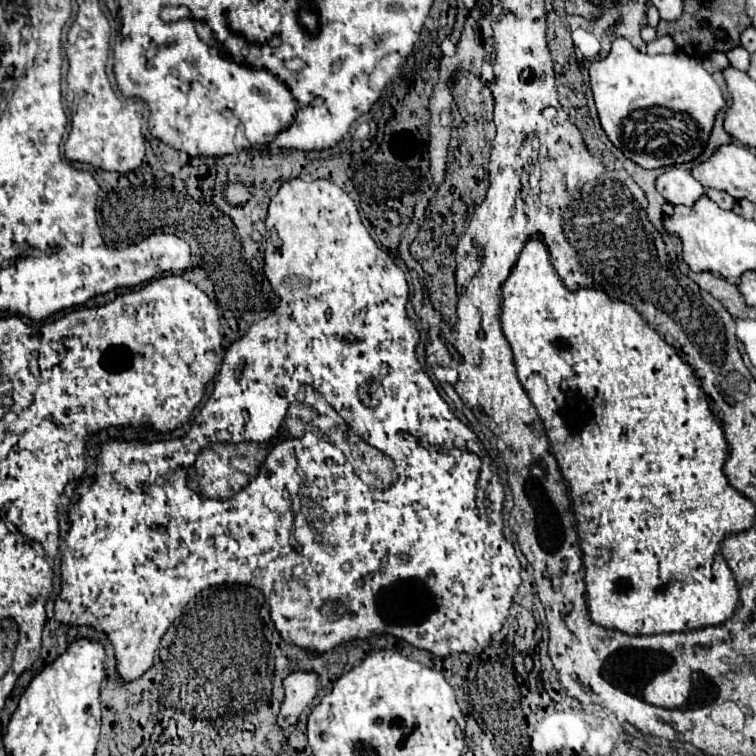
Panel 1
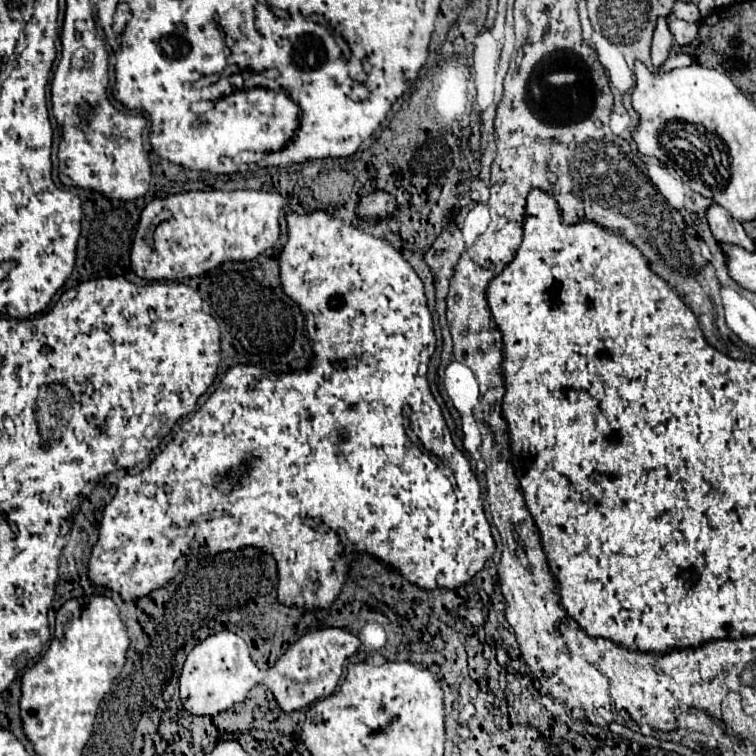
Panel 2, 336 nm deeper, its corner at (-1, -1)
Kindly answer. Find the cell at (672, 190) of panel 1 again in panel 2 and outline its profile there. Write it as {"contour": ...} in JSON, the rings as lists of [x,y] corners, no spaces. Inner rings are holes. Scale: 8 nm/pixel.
{"contour":[[[717,203],[711,205],[707,211],[707,221],[709,221],[709,227],[713,231],[713,237],[719,243],[737,245],[737,247],[743,247],[747,251],[755,251],[753,239],[747,237],[743,225],[739,221],[735,221],[727,209],[721,209]]]}

